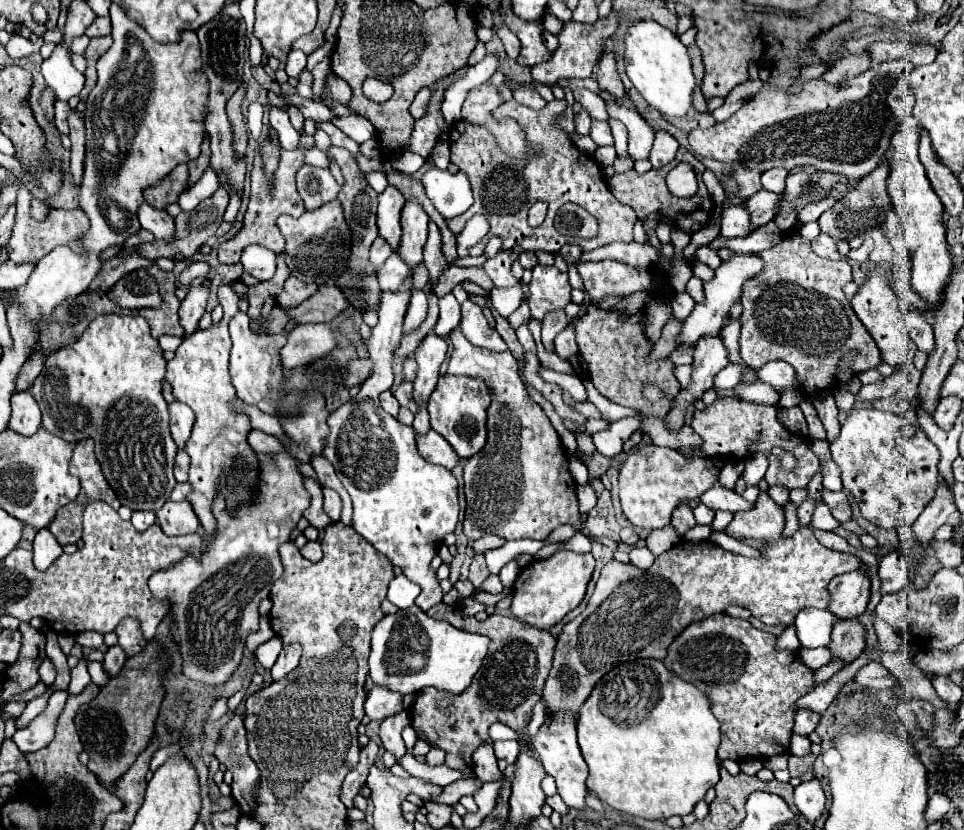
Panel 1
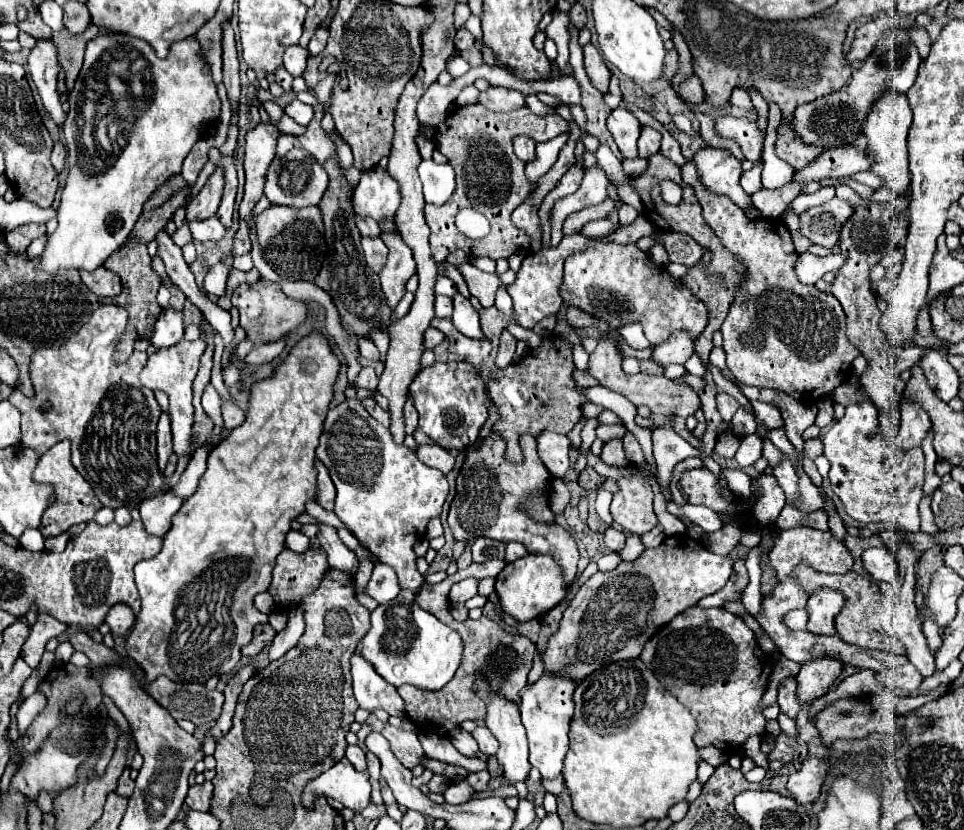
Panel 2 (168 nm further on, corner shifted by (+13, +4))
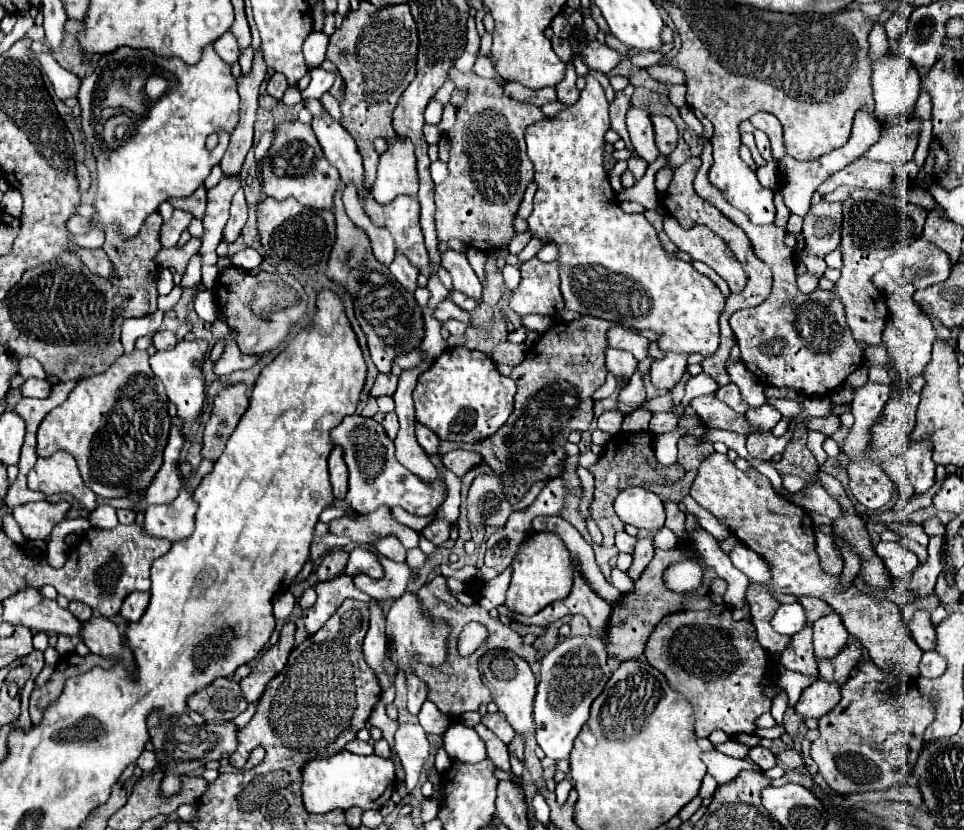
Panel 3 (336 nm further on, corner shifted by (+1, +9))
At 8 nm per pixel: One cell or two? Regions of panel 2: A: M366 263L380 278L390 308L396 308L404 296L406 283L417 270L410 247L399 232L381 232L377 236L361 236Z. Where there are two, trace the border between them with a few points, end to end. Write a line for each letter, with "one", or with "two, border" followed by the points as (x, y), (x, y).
A: two, border (381, 235), (380, 238), (388, 251), (384, 264), (376, 273)

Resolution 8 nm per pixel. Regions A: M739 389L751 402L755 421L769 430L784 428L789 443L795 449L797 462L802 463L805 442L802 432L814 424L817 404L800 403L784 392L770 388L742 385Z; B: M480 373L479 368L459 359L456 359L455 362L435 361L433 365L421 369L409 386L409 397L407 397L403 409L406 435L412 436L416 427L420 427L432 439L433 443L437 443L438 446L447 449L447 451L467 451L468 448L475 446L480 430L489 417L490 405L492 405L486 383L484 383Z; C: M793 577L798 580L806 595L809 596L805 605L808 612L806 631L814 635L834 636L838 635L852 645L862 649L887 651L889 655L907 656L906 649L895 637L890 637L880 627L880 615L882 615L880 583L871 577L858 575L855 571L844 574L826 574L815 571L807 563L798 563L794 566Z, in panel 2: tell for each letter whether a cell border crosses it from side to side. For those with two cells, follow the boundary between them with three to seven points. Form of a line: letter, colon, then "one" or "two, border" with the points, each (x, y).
A: two, border (751, 402), (759, 400), (772, 404), (779, 411), (784, 421), (784, 427)
B: two, border (409, 396), (412, 399), (413, 407), (418, 416), (418, 426)
C: two, border (809, 596), (823, 586), (841, 593), (843, 604), (834, 618), (837, 634)

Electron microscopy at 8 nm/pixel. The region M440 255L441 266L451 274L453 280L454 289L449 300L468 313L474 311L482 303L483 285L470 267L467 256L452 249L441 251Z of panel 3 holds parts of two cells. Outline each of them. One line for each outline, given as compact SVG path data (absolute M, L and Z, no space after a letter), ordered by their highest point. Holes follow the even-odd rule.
M448 249L445 252L441 251L440 255L441 266L451 274L453 291L463 292L466 296L473 298L476 303L482 303L483 285L470 267L465 253Z
M453 291L452 294L450 294L449 300L452 300L456 306L459 306L468 313L474 311L478 305L473 298L466 296L466 294L463 294L463 292L460 291Z

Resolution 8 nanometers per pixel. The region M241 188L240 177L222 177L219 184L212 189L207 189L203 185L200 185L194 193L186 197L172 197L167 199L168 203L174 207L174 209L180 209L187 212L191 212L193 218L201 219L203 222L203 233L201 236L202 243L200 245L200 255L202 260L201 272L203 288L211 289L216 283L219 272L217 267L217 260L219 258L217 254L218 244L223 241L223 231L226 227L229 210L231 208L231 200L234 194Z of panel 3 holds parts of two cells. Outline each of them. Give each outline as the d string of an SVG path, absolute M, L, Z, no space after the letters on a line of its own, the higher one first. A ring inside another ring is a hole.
M222 177L219 184L207 189L207 208L201 219L203 233L199 251L202 260L201 282L205 289L213 288L218 278L217 248L220 241L223 241L223 231L228 221L232 197L239 188L241 188L240 177Z
M200 185L190 196L172 197L167 201L174 209L191 212L193 218L203 219L207 208L207 188Z

